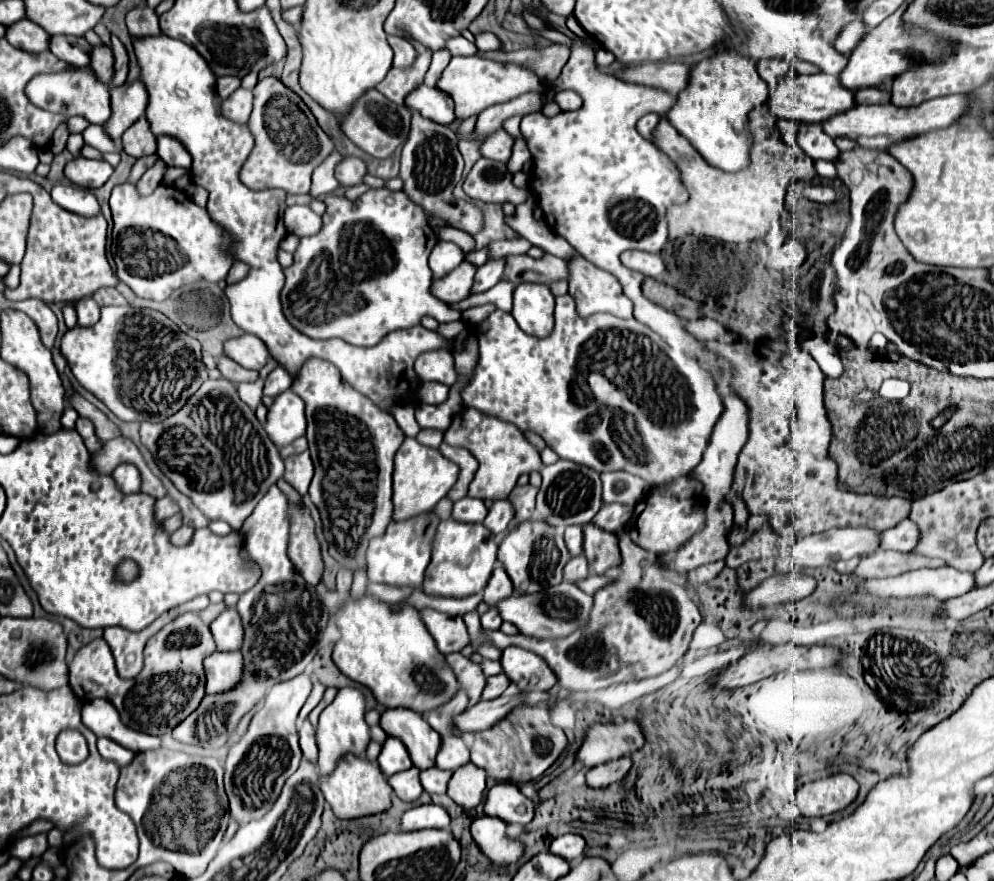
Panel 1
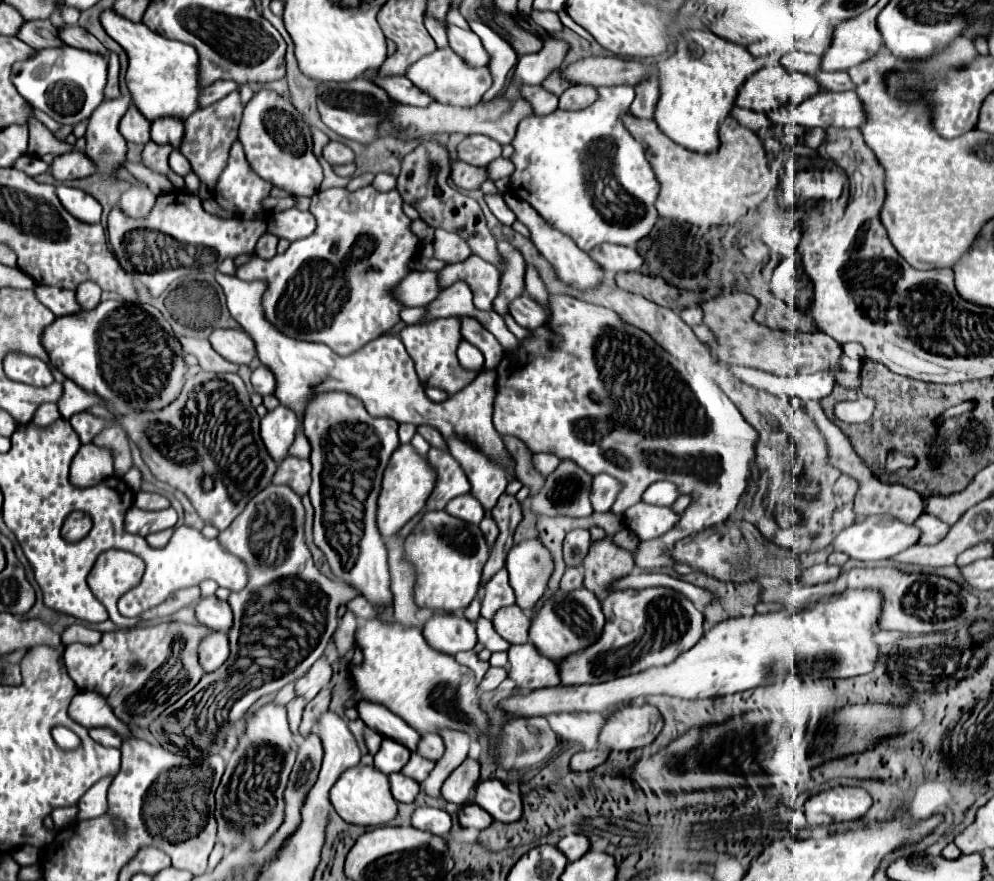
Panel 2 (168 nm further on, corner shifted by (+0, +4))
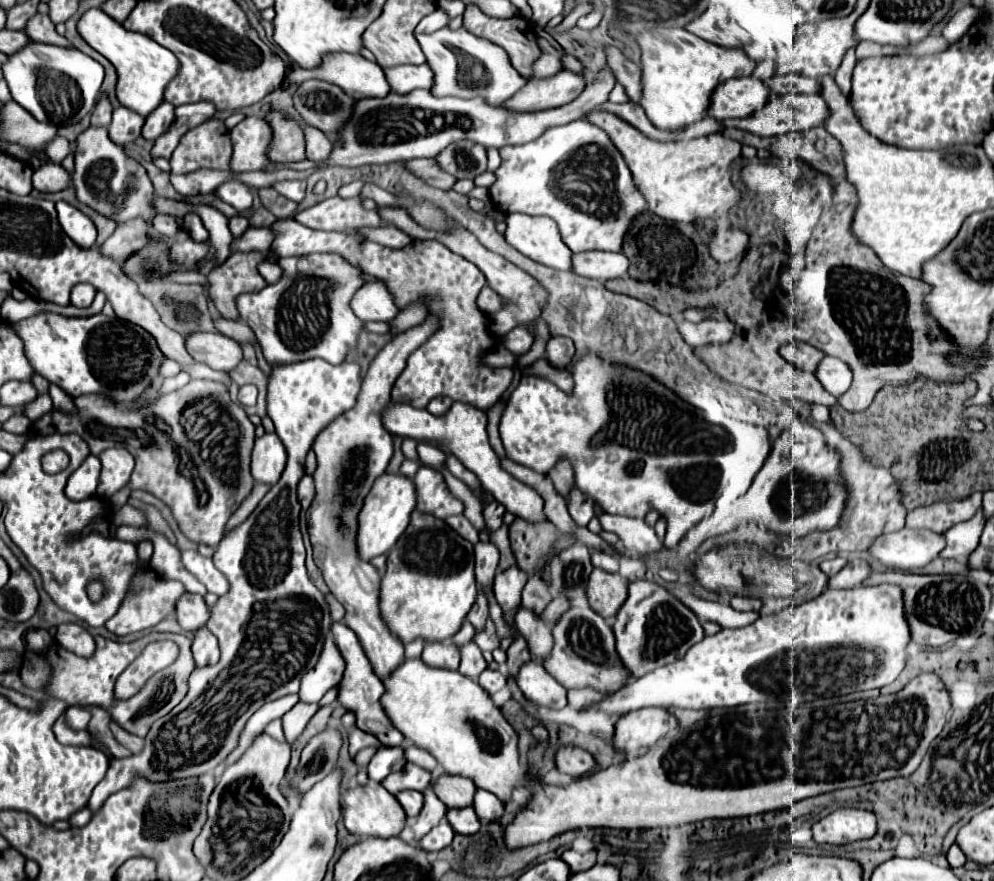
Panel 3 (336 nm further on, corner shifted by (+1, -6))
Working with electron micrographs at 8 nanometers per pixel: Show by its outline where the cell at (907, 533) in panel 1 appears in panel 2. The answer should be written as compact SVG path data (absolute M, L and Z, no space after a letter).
M921 514L915 520L915 526L919 526L919 530L921 530L921 536L919 536L919 542L921 544L941 542L947 536L947 532L949 532L949 526L947 524L939 522L939 518L929 516L929 514Z

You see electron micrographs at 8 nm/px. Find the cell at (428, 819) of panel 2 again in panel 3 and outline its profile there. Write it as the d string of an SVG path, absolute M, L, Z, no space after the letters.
M442 820L436 828L432 828L428 832L428 836L424 836L424 840L420 842L420 846L426 850L426 852L438 852L446 846L450 846L454 838L454 830L450 828L450 824L446 820Z

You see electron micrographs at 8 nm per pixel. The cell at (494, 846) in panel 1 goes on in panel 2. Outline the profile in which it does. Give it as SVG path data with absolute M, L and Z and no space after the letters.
M469 804L463 806L459 812L459 824L465 828L477 828L477 830L485 830L487 826L491 826L493 818L491 814L487 814L481 806L477 804Z

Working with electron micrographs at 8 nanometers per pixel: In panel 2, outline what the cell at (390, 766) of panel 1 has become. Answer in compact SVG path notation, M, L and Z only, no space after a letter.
M385 738L381 744L381 750L375 754L375 768L381 770L383 774L401 772L403 766L409 762L409 758L411 758L411 752L405 746Z

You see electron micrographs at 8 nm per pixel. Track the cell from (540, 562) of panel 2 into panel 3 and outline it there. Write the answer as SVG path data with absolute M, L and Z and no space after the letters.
M520 608L516 614L516 628L520 632L520 636L526 636L532 660L540 660L544 662L550 656L550 650L554 646L554 638L552 638L552 630L550 626L546 626L536 614L532 614L526 608Z

